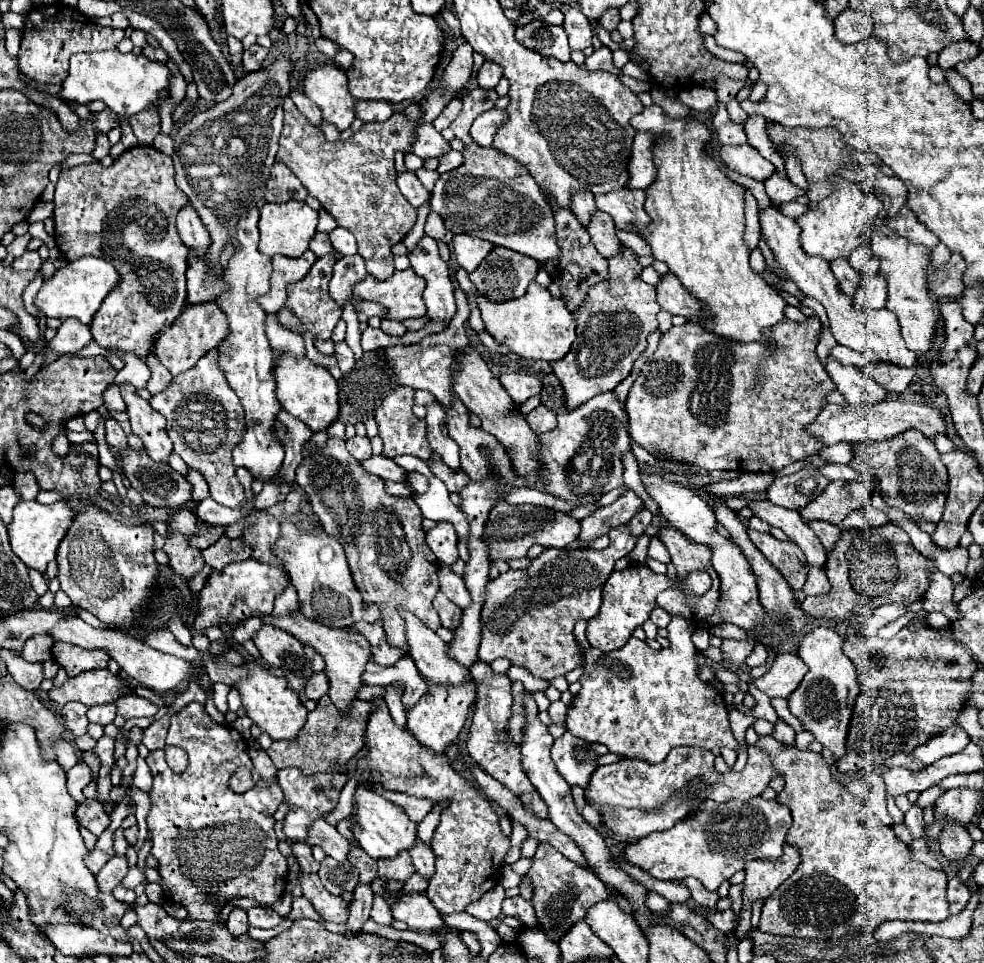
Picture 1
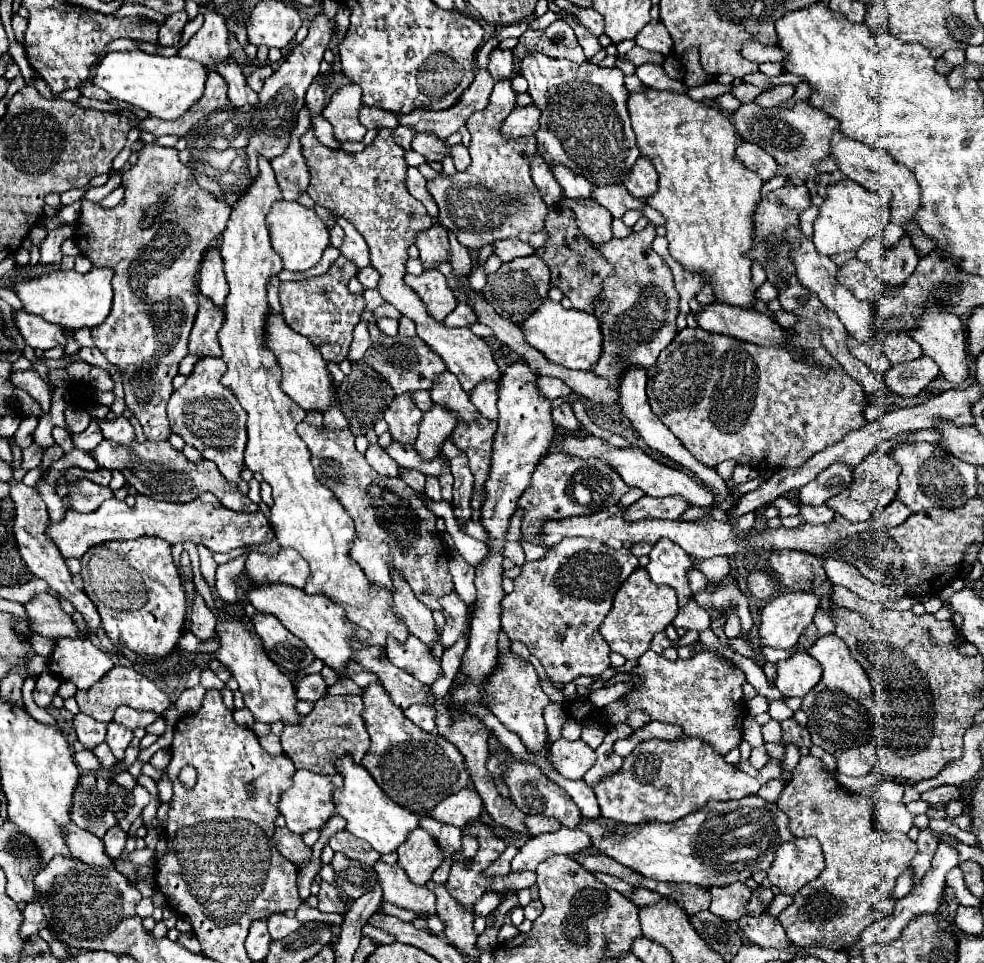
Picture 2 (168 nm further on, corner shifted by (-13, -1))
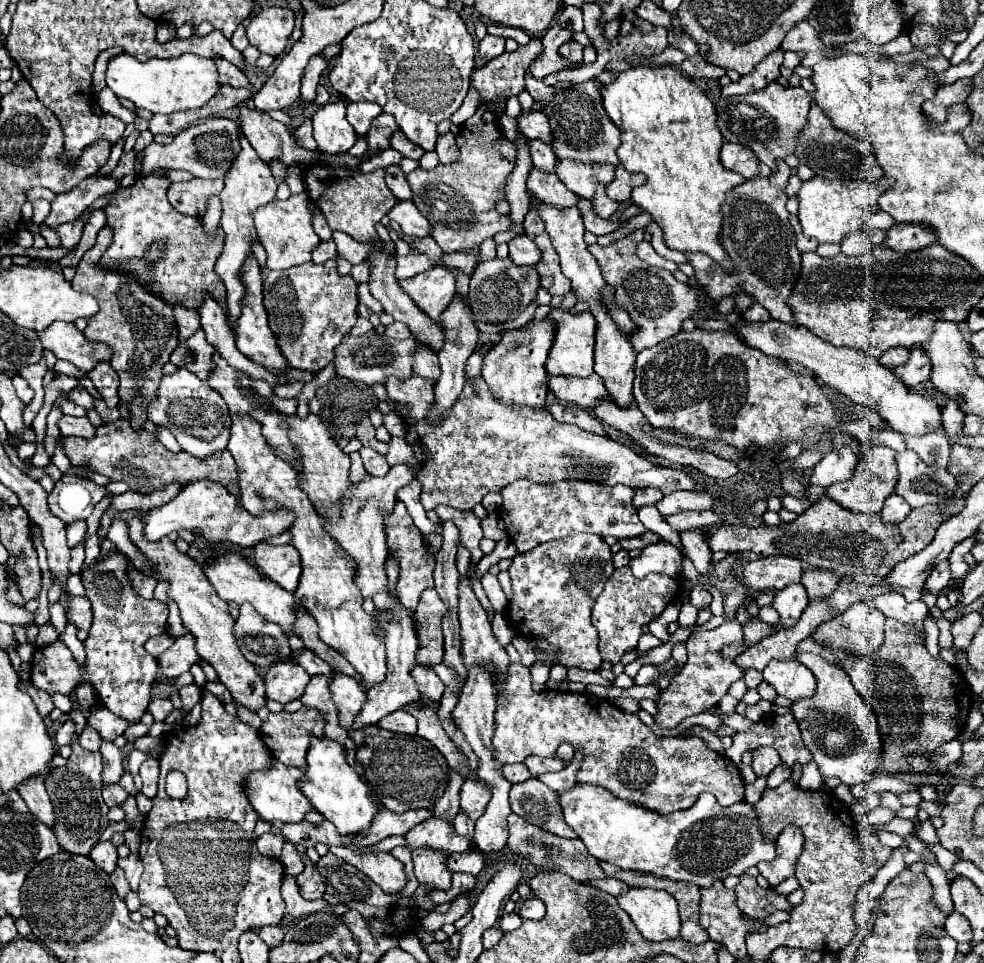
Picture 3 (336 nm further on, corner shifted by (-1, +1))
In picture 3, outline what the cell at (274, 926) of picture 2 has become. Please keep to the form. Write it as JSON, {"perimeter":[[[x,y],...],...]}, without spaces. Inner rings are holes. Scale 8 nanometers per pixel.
{"perimeter":[[[278,926],[262,928],[258,934],[260,934],[260,938],[262,938],[268,946],[278,946],[278,942],[284,938],[284,932],[282,932]]]}

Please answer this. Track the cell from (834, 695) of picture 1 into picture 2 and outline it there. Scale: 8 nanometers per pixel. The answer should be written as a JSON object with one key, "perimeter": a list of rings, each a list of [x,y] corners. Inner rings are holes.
{"perimeter":[[[826,634],[808,648],[808,654],[816,658],[824,672],[820,682],[802,698],[802,710],[808,716],[808,732],[812,744],[822,746],[838,760],[838,772],[848,776],[866,776],[876,762],[876,752],[880,746],[878,738],[878,708],[874,702],[872,682],[862,666],[850,656],[846,642],[834,634]]]}

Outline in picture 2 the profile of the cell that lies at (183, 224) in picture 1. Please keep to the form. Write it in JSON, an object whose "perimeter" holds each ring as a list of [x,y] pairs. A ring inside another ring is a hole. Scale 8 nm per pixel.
{"perimeter":[[[208,248],[202,258],[200,276],[198,276],[200,292],[208,298],[212,298],[214,304],[222,306],[224,298],[228,294],[228,284],[224,278],[224,264],[218,248]]]}

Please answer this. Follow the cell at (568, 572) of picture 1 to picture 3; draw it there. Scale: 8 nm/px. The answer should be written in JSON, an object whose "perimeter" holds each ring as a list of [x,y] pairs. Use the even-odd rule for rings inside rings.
{"perimeter":[[[578,534],[558,542],[546,542],[546,546],[536,546],[526,554],[514,556],[512,566],[508,568],[514,588],[506,612],[510,626],[532,642],[546,640],[556,644],[560,648],[558,662],[562,666],[598,670],[602,658],[590,610],[612,572],[610,546],[596,534]]]}

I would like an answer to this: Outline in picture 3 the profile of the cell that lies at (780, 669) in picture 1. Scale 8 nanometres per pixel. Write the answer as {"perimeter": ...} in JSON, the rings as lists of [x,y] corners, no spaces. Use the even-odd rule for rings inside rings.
{"perimeter":[[[772,660],[764,668],[764,680],[770,686],[774,686],[774,690],[780,696],[784,696],[784,698],[788,698],[792,702],[814,696],[816,678],[798,660],[784,660],[784,662]]]}

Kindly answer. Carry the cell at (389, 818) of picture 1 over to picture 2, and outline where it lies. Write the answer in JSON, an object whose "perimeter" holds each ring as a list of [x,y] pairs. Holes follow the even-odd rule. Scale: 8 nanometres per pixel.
{"perimeter":[[[344,756],[342,760],[338,760],[336,770],[344,776],[344,786],[334,792],[334,802],[336,802],[336,812],[348,822],[346,830],[366,840],[380,854],[396,852],[398,846],[410,836],[410,832],[418,828],[418,820],[420,820],[418,814],[394,804],[382,792],[382,788],[378,788],[378,784],[366,772],[366,768],[360,764],[354,764],[350,756]]]}

